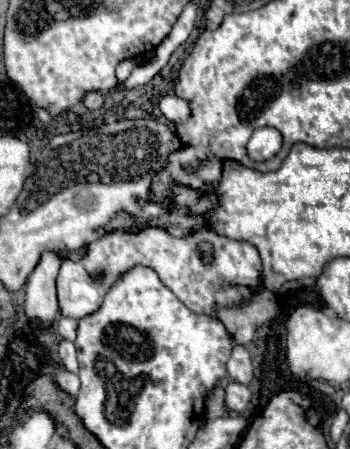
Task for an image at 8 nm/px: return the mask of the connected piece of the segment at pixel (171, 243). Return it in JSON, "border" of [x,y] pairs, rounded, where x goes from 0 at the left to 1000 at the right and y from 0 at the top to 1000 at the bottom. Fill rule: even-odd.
{"border":[[[417,506],[394,519],[371,514],[326,514],[269,537],[251,550],[251,563],[223,581],[177,581],[166,608],[166,675],[171,697],[183,706],[234,710],[269,697],[314,635],[331,621],[377,599],[383,590],[434,595],[463,630],[549,693],[611,702],[611,693],[634,679],[663,679],[709,666],[743,639],[743,568],[703,537],[663,537],[617,523],[611,514],[549,519],[531,532],[503,532],[469,510]],[[571,541],[606,541],[606,586],[583,586],[571,572]]]}

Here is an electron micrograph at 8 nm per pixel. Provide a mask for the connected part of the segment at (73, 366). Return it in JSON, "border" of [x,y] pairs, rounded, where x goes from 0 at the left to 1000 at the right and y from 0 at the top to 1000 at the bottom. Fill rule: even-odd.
{"border":[[[177,759],[166,786],[171,786],[177,813],[183,813],[194,826],[211,826],[211,831],[217,831],[217,826],[223,826],[223,804],[217,804],[217,777],[211,777],[211,764]]]}

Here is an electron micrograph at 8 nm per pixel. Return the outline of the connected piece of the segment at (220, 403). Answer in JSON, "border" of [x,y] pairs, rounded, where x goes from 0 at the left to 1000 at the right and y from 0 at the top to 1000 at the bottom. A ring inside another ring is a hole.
{"border":[[[617,862],[594,889],[589,889],[589,929],[611,933],[611,929],[634,929],[646,920],[640,906],[640,862]]]}

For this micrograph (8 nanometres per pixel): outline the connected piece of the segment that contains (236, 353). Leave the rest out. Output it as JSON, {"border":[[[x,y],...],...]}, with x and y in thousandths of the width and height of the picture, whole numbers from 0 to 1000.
{"border":[[[669,764],[663,791],[657,791],[651,808],[646,808],[646,822],[651,822],[651,835],[657,835],[663,849],[691,853],[691,857],[709,857],[714,853],[714,844],[720,844],[714,786],[686,764]]]}

